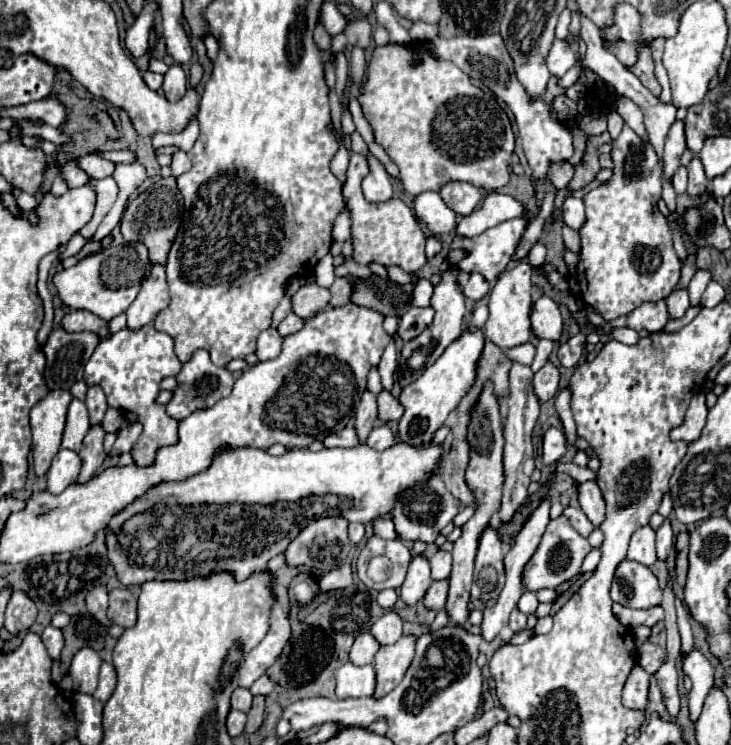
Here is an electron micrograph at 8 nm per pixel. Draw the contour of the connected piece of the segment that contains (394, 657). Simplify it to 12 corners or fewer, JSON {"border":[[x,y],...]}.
{"border":[[415,636],[379,648],[375,698],[387,696],[413,662]]}

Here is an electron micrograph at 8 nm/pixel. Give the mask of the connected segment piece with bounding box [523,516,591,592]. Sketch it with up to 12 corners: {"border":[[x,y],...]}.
{"border":[[565,516],[551,520],[523,572],[525,588],[559,586],[591,544]]}

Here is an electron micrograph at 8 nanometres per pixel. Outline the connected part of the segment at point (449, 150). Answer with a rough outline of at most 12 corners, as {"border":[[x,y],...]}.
{"border":[[425,42],[357,100],[409,194],[509,182],[505,110]]}

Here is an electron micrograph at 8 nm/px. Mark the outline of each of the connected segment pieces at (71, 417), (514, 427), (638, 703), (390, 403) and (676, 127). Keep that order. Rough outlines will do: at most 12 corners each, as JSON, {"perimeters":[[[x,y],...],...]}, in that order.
{"perimeters":[[[83,400],[67,412],[63,448],[81,450],[91,422]],[[513,364],[499,518],[511,522],[535,470],[533,370]],[[637,664],[623,686],[623,706],[645,710],[649,674]],[[389,390],[379,392],[379,418],[399,420],[403,406]],[[675,120],[665,138],[665,176],[671,178],[685,152],[685,122]]]}

